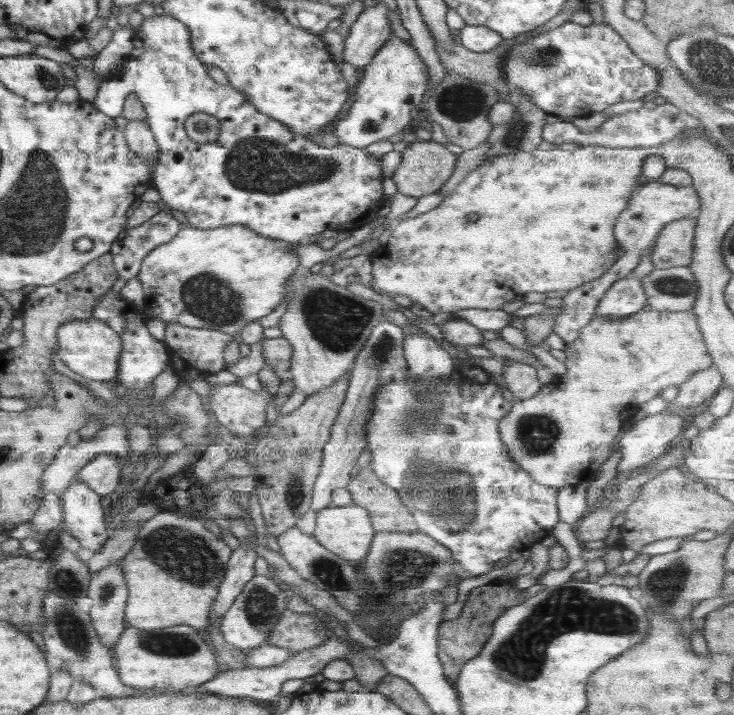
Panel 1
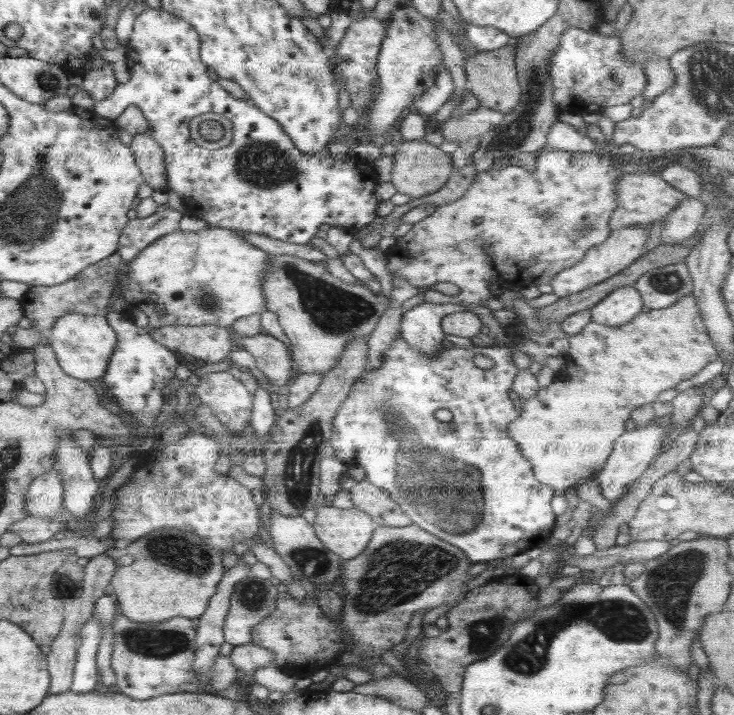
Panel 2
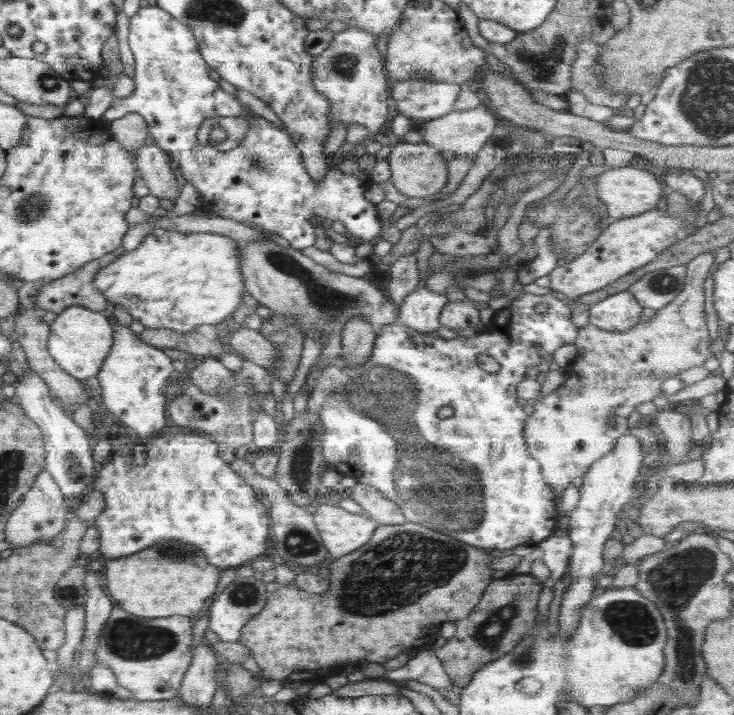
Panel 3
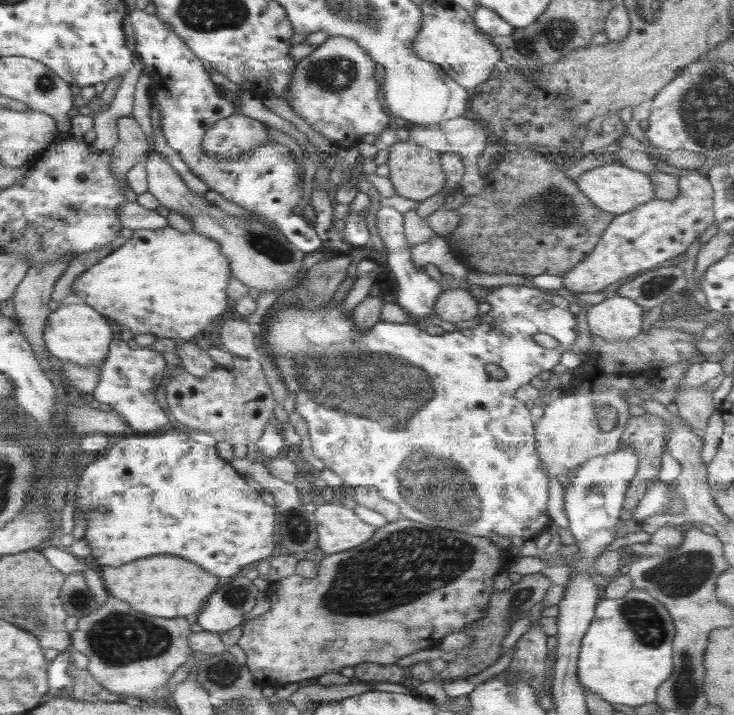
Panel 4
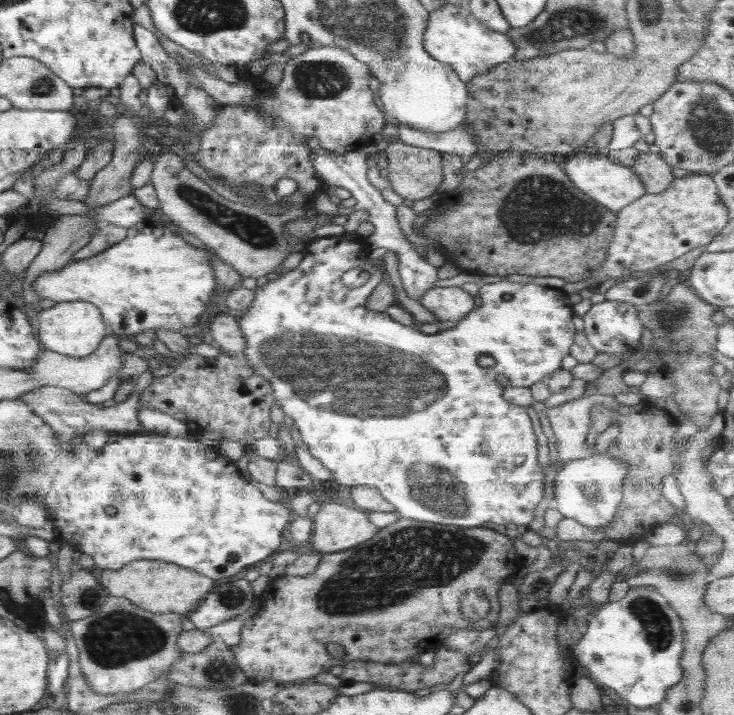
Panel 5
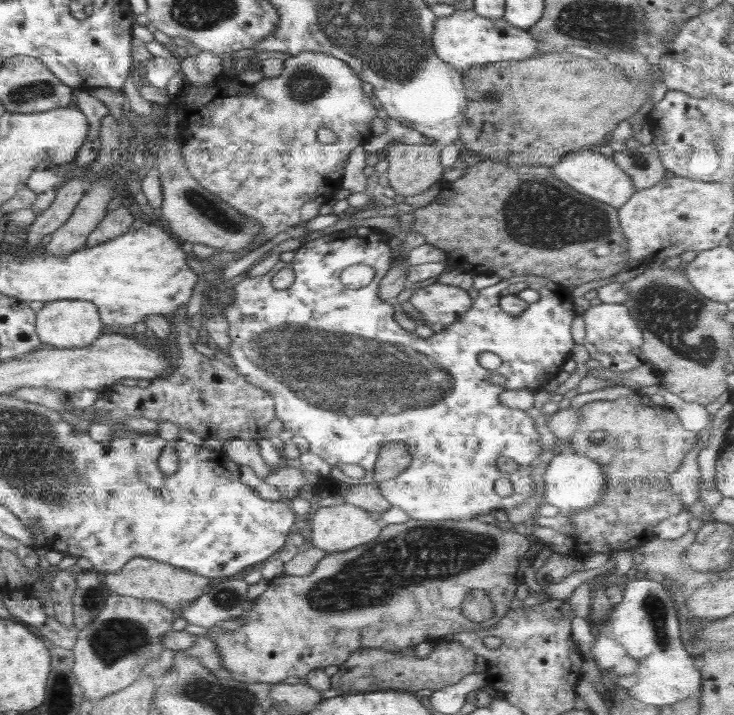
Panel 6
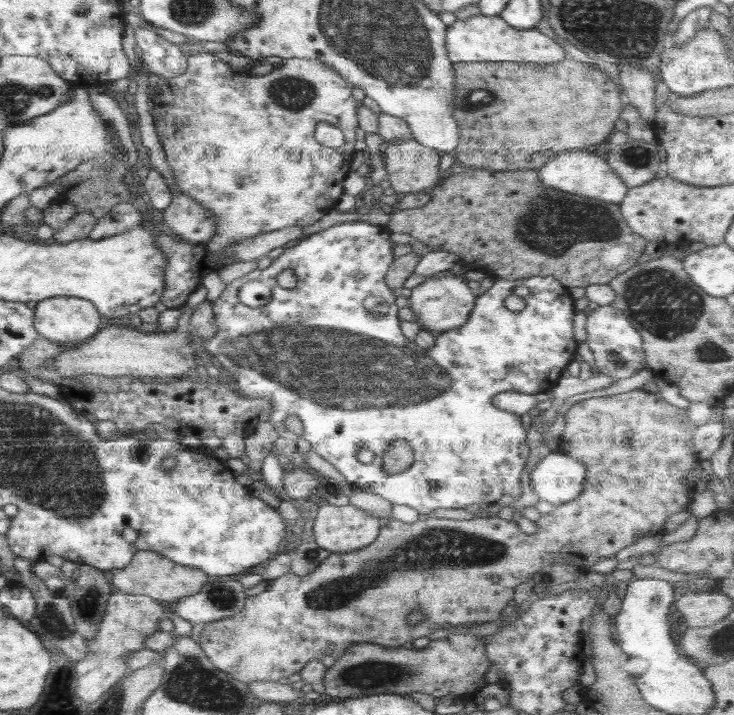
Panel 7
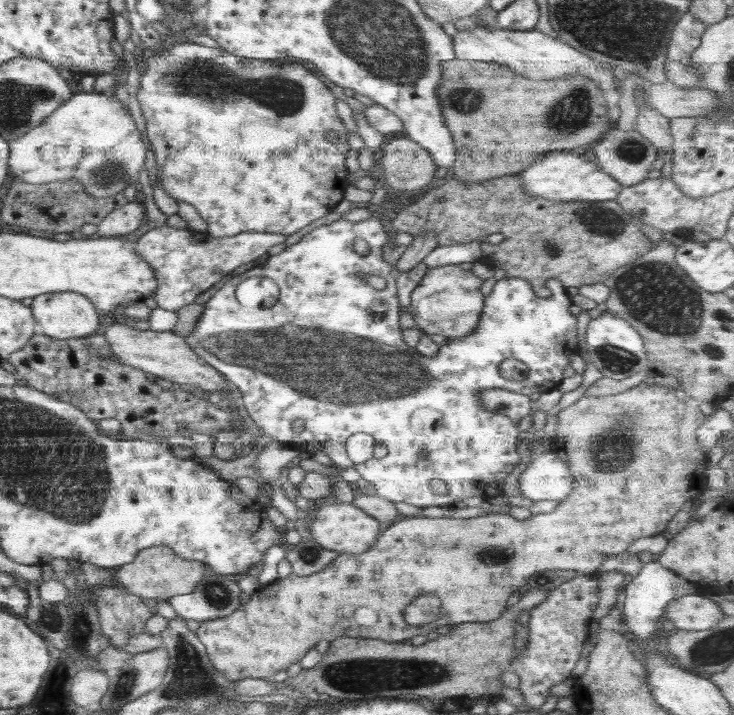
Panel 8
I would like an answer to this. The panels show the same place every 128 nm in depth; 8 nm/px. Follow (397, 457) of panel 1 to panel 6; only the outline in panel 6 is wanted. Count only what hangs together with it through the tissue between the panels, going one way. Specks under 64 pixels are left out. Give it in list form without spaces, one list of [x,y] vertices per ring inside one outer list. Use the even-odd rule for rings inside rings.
[[[350,227],[308,241],[296,249],[290,263],[295,279],[288,289],[278,290],[270,283],[273,276],[289,265],[282,261],[264,276],[244,275],[234,281],[231,284],[234,289],[232,300],[227,305],[221,304],[225,307],[221,315],[228,321],[231,338],[226,348],[228,356],[246,382],[273,396],[276,417],[282,421],[283,428],[290,430],[293,436],[306,438],[311,452],[332,466],[330,476],[344,488],[375,483],[373,475],[380,448],[386,442],[398,440],[406,444],[411,454],[410,465],[396,478],[378,484],[380,493],[391,506],[400,508],[411,519],[424,522],[474,519],[476,515],[487,515],[493,510],[503,510],[508,514],[513,507],[525,504],[535,495],[536,484],[530,473],[535,469],[532,465],[536,465],[543,449],[530,414],[501,403],[499,395],[506,390],[540,391],[562,370],[575,343],[570,334],[570,325],[576,316],[572,291],[542,276],[526,275],[523,280],[528,288],[540,294],[540,299],[529,304],[520,314],[508,314],[499,307],[499,300],[508,294],[508,286],[516,284],[518,279],[501,279],[497,284],[480,289],[473,305],[460,320],[440,333],[420,338],[415,332],[404,330],[394,320],[398,308],[396,303],[384,302],[379,297],[380,279],[395,259],[395,250],[388,243],[383,231]],[[354,264],[366,264],[375,271],[373,279],[356,290],[340,282],[340,274]],[[482,352],[497,354],[502,364],[495,370],[484,369],[478,363]],[[492,374],[504,376],[504,386],[486,380]],[[502,456],[516,461],[516,472],[498,469],[498,458]],[[342,464],[355,464],[366,472],[362,478],[348,478],[340,468]],[[501,478],[507,478],[512,483],[512,496],[502,498],[495,492],[496,481]]]

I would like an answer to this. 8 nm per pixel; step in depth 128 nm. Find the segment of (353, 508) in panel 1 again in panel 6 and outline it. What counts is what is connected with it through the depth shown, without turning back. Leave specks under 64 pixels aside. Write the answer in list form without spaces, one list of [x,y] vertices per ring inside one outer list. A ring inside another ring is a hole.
[[[347,503],[330,507],[317,506],[311,526],[312,541],[310,545],[327,553],[344,552],[350,548],[356,548],[360,544],[366,544],[366,542],[374,540],[382,530],[376,515]]]

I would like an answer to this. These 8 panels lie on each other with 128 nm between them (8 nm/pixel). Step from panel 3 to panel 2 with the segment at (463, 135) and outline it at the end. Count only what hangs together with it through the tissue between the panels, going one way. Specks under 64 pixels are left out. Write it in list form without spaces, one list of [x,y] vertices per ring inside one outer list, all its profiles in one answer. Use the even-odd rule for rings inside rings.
[[[480,107],[462,118],[451,118],[440,126],[444,141],[456,142],[458,145],[492,131],[504,121],[505,114],[488,107]]]

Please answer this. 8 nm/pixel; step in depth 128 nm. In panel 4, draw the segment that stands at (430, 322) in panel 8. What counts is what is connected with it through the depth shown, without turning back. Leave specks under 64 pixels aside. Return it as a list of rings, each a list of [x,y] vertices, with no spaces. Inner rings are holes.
[[[456,286],[444,288],[434,303],[433,312],[446,322],[460,322],[478,318],[478,302],[467,289]]]

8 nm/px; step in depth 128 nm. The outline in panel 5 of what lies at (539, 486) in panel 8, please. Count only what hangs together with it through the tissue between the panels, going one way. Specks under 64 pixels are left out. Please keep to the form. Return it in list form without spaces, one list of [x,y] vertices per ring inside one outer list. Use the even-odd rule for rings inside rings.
[[[600,453],[588,458],[566,461],[558,468],[554,488],[553,507],[566,518],[577,520],[590,532],[601,533],[602,528],[616,516],[622,502],[622,484],[628,474],[628,463]]]

